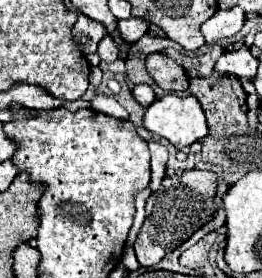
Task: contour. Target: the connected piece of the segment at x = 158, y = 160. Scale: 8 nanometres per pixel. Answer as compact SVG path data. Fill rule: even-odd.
M150 142L150 154L152 154L152 180L150 180L150 190L156 192L162 178L164 178L164 170L166 170L166 160L168 160L168 150L158 144L158 142Z

